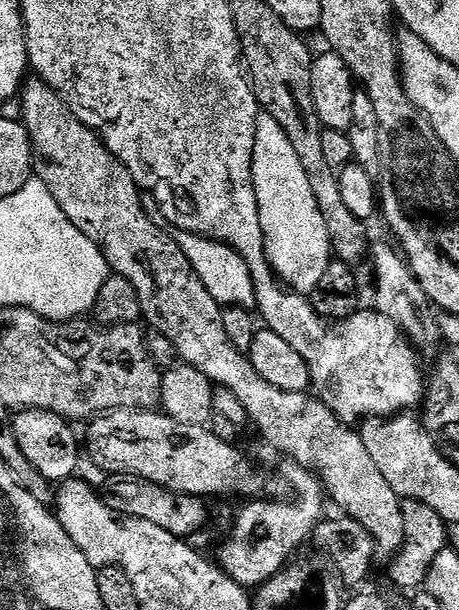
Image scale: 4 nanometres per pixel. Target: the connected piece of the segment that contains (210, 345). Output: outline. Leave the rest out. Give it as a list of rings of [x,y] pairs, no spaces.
[[[35,77],[25,78],[18,96],[22,105],[22,122],[28,131],[30,145],[32,146],[32,174],[35,178],[50,189],[54,201],[66,213],[66,217],[86,235],[101,250],[102,256],[108,263],[108,270],[111,274],[118,277],[126,277],[130,285],[134,285],[134,293],[138,293],[138,305],[143,322],[149,328],[162,337],[166,337],[174,345],[177,356],[187,366],[198,369],[216,387],[230,389],[234,397],[238,397],[242,409],[246,409],[249,424],[255,429],[274,450],[280,455],[285,455],[285,460],[297,463],[299,467],[304,467],[307,471],[317,476],[324,484],[327,498],[332,499],[341,507],[343,514],[347,518],[358,521],[358,525],[365,527],[372,535],[372,540],[376,543],[376,550],[381,556],[391,557],[402,549],[404,544],[404,522],[402,521],[402,509],[404,504],[398,493],[390,489],[386,477],[382,477],[382,472],[378,469],[378,464],[374,462],[374,457],[366,450],[366,445],[362,445],[362,437],[355,426],[343,423],[332,410],[326,406],[321,399],[317,399],[315,394],[308,391],[287,391],[278,389],[278,385],[270,385],[258,369],[254,369],[251,358],[247,354],[241,353],[230,345],[230,337],[226,337],[226,328],[222,326],[222,308],[214,297],[210,297],[210,292],[206,290],[206,285],[194,273],[194,265],[182,253],[182,249],[177,245],[175,238],[171,234],[167,235],[154,220],[148,216],[148,211],[144,208],[142,192],[136,186],[134,177],[122,165],[114,153],[110,153],[107,145],[101,141],[99,134],[91,131],[62,101],[62,97],[50,85],[46,85],[42,80]]]

